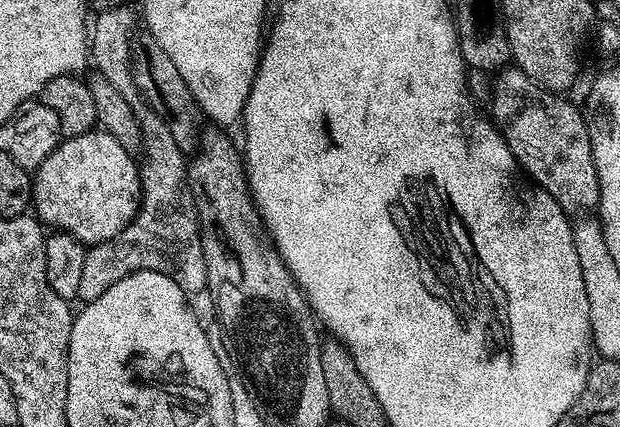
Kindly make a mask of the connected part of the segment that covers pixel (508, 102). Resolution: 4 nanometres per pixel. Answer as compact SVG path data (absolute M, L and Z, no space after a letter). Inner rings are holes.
M516 66L499 70L499 77L501 83L497 83L493 111L497 111L497 119L501 119L501 127L505 127L501 135L516 166L522 167L541 186L538 188L561 206L562 212L573 216L592 207L594 210L600 204L601 190L584 114L578 108L576 111L560 94L547 91L534 82L526 82L525 74ZM521 83L526 86L522 91Z

